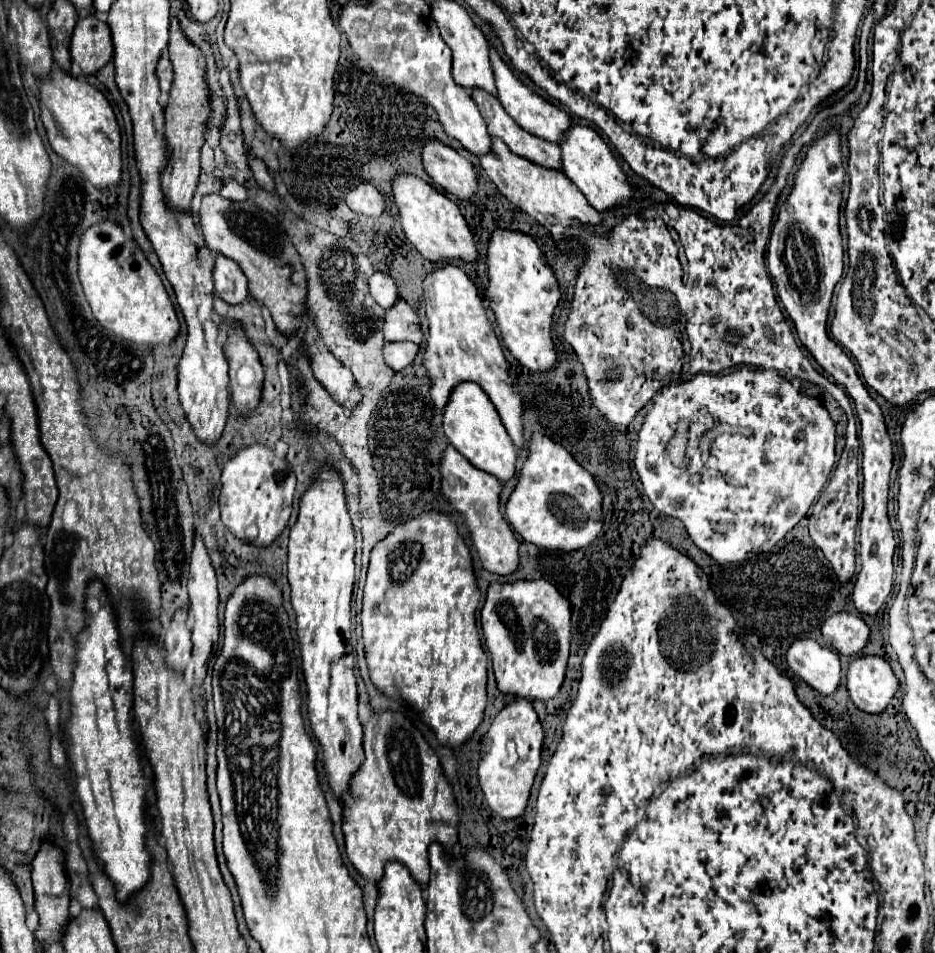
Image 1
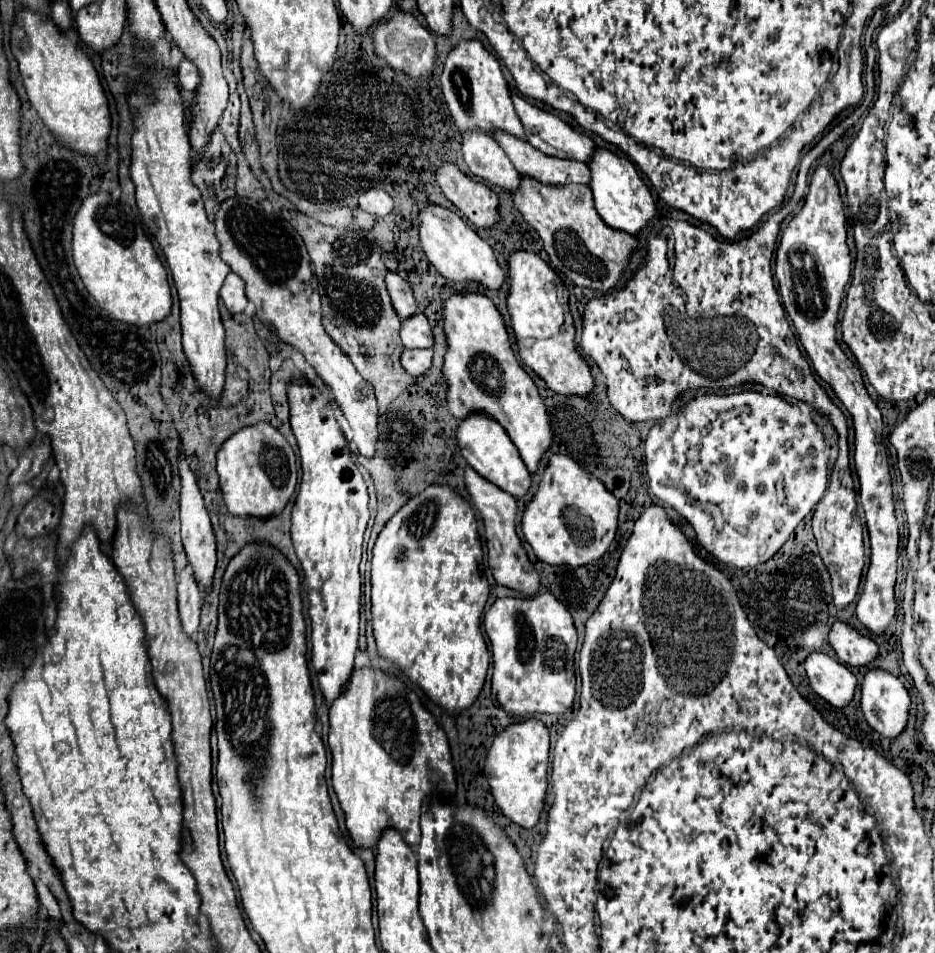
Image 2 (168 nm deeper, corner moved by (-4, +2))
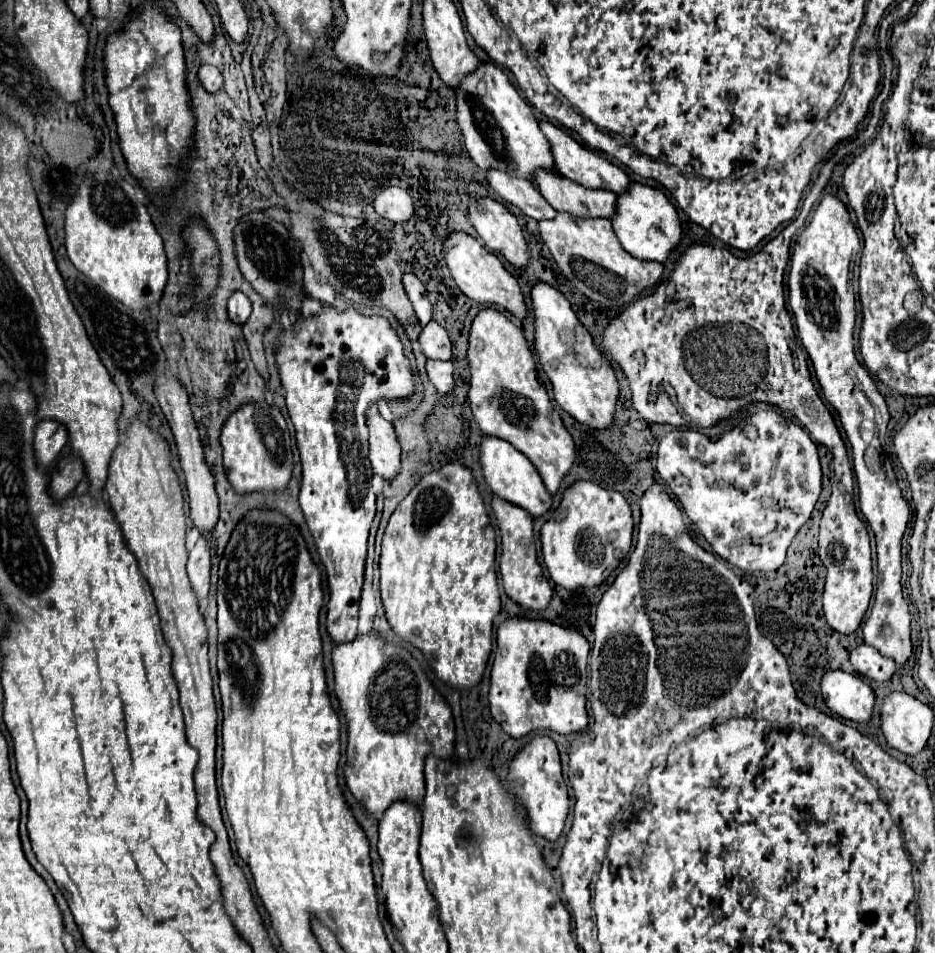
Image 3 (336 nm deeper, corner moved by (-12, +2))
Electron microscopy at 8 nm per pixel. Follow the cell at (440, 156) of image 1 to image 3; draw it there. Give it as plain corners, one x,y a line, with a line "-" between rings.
473,197
467,211
471,225
487,249
501,253
515,267
525,267
529,263
529,249
521,227
505,203
491,197

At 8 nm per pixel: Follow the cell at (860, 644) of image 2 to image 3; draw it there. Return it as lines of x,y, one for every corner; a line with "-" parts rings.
865,643
851,651
851,665
859,675
875,681
887,681
895,671
895,661
891,661
891,657
881,655
875,647

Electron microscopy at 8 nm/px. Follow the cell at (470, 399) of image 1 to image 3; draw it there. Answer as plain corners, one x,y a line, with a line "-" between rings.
485,435
483,441
481,441
481,455
479,455
479,459
481,459
481,469
483,469
483,475
485,475
485,481
489,483
489,487
493,489
493,493
497,497
507,499
513,505
523,507
533,517
543,515
551,507
551,495
545,489
545,485
543,485
539,473
537,473
537,469
511,443
503,441
499,437

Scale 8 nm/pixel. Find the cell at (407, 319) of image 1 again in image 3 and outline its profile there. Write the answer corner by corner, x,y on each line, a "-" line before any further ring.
429,321
423,327
423,331
419,335
419,345
427,359
441,359
441,361
451,359
449,335
437,321

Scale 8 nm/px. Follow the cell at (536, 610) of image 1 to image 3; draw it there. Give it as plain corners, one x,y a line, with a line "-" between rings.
507,617
497,627
497,651
491,667
489,707
493,719
501,723
501,727
513,737
523,737
537,729
553,729
557,733
571,733
585,729
587,727
587,709
585,709
587,655
589,655
589,641
575,627
563,627
547,619

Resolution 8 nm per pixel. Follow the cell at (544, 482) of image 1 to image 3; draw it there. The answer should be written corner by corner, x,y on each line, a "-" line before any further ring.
575,481
565,489
555,517
543,523
539,541
551,579
565,589
581,589
595,587
611,575
629,553
631,533
631,507
619,491
591,481

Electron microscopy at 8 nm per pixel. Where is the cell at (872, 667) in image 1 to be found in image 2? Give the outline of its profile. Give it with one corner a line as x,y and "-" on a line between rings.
869,671
861,685
861,711
867,723
883,737
897,737
909,719
909,693
903,683
887,671

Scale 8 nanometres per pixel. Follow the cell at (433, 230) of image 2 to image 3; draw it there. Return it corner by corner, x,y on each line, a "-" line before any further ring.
465,231
449,233
449,237
443,241
443,257
457,287
469,299
477,303
489,303
493,307
505,307
515,317
525,317
527,307
523,303
523,295
521,295
517,279
505,269
501,259
493,251
489,251
485,245
481,245
475,237
471,237

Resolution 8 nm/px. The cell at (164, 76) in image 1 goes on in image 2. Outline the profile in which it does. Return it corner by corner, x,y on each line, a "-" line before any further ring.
183,59
183,61
181,61
177,77
179,77
181,87
183,87
185,91
189,91
189,93
191,93
191,91
195,91
195,89
199,87
199,71
197,71
197,69
195,69
195,65
193,65
191,61
187,61
187,59

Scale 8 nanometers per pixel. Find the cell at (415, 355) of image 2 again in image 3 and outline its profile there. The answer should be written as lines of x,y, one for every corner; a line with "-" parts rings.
427,359
427,377
439,393
449,393
453,387
453,365
451,361

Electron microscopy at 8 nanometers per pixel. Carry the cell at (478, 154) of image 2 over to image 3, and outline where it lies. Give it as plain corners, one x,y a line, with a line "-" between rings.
489,169
485,175
487,175
491,189
503,201
519,207
525,215
529,215
537,221
555,217
555,209
551,209
551,205
543,199
543,195
535,187
535,183
531,183
529,179
513,177
513,175
499,171
499,169

